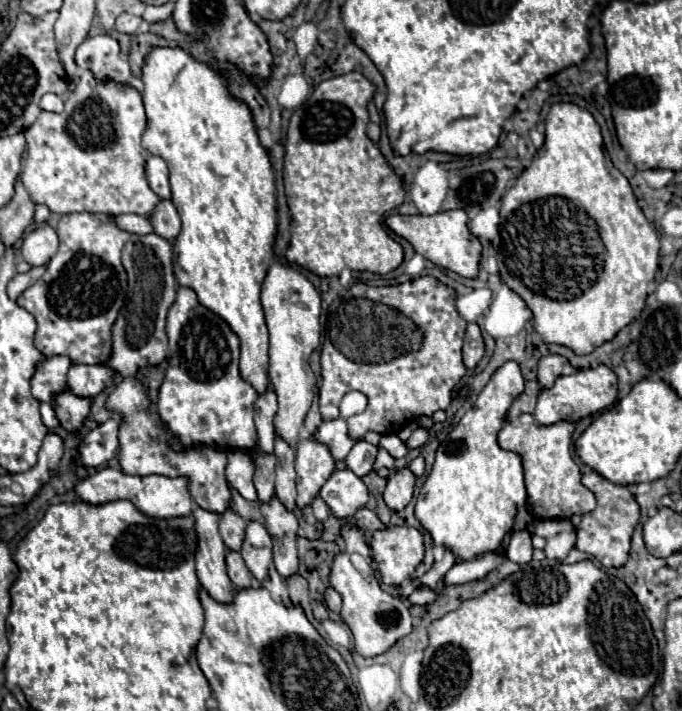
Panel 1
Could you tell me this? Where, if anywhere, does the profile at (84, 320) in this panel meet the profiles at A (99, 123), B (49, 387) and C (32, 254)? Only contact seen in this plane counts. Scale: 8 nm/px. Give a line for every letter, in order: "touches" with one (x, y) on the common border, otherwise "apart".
A: touches (86, 211)
B: touches (60, 354)
C: touches (57, 246)

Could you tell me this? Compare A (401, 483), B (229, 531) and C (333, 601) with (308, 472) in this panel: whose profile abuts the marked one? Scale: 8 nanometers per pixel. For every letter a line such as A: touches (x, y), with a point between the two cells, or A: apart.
A: apart
B: apart
C: apart

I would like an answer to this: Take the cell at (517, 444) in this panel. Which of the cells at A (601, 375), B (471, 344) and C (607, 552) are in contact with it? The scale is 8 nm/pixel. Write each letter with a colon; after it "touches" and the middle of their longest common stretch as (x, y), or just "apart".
A: touches (550, 424)
B: apart
C: touches (590, 490)

